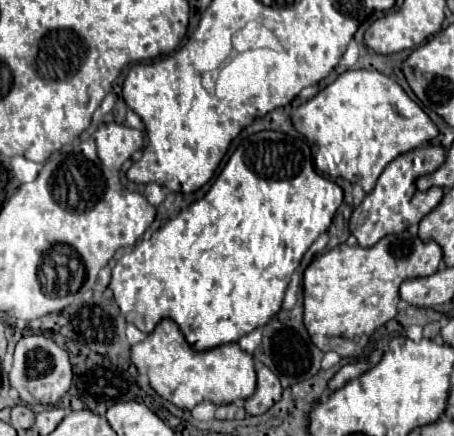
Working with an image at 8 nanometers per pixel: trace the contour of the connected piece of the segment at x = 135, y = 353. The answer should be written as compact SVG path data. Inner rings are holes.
M162 319L144 341L132 347L132 363L140 373L148 375L152 389L162 399L182 409L194 409L202 401L228 405L238 399L248 399L248 395L256 391L254 357L250 353L242 351L238 343L224 343L208 351L196 351L172 319Z

